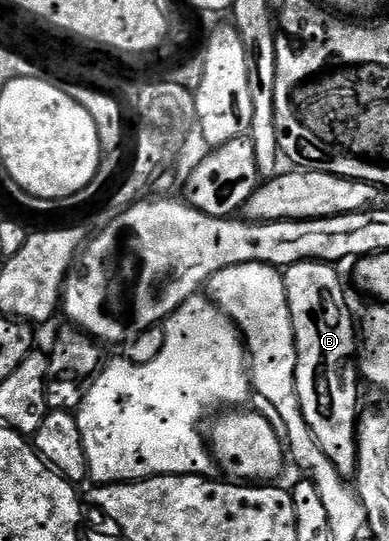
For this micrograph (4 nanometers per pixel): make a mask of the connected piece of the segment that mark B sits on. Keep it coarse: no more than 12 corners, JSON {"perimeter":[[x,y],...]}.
{"perimeter":[[332,263],[284,269],[295,386],[357,475],[359,328]]}

